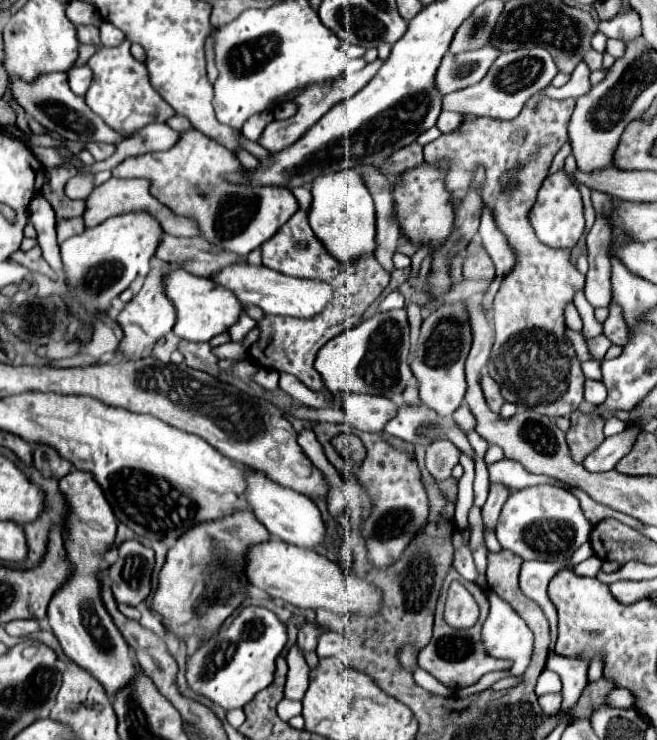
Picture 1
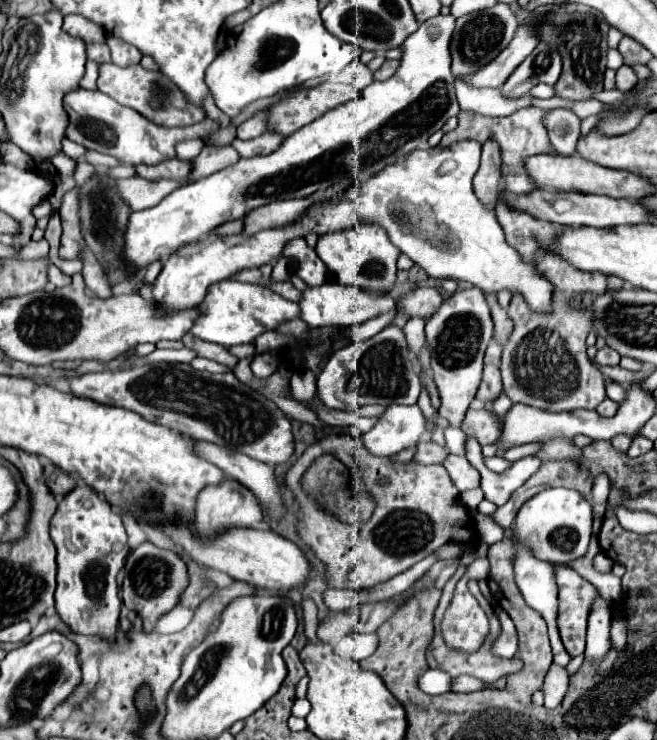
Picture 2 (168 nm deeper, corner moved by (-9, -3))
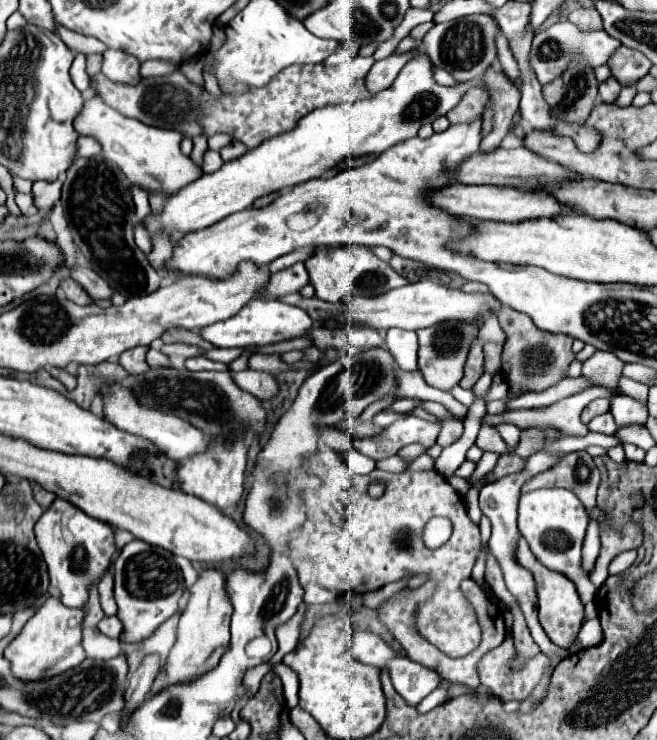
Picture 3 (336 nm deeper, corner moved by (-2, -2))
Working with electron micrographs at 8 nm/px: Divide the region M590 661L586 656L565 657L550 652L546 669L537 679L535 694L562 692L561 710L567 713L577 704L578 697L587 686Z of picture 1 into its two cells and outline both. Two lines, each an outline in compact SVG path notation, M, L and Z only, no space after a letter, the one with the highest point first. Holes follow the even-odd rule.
M550 652L546 669L558 673L562 681L562 705L561 710L565 713L577 704L578 697L587 686L590 659L586 656L565 657L555 652Z
M544 669L537 679L534 690L537 696L547 693L562 692L561 678L558 676L558 673Z

